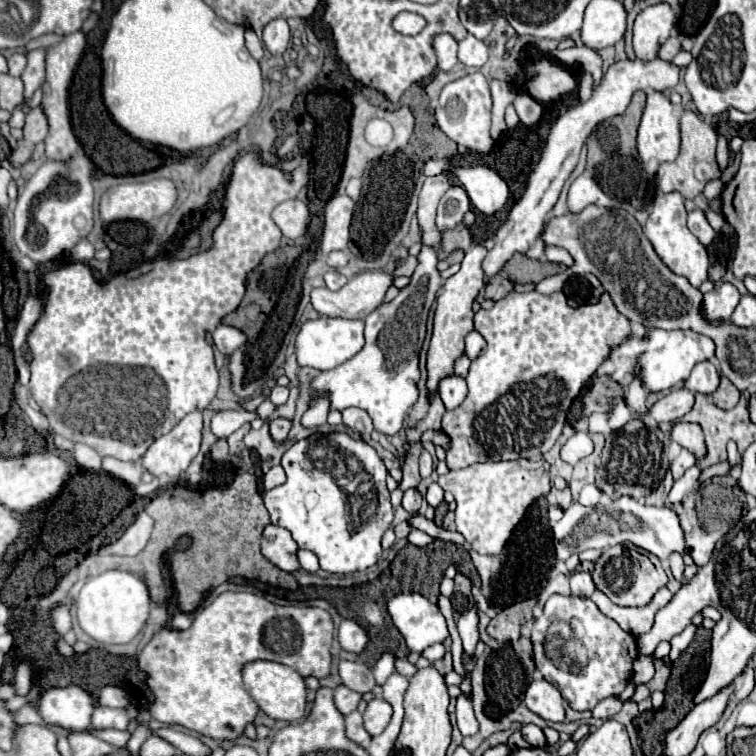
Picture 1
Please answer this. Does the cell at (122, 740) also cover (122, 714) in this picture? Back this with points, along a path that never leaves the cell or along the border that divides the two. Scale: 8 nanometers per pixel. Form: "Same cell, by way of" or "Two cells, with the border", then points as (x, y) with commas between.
Two cells, with the border (90, 729), (127, 730)

